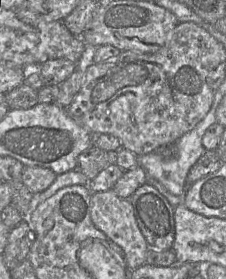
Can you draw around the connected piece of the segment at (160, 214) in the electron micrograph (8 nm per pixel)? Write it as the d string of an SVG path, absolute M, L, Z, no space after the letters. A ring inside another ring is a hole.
M141 185L129 198L149 248L171 250L175 239L174 210L152 185Z

